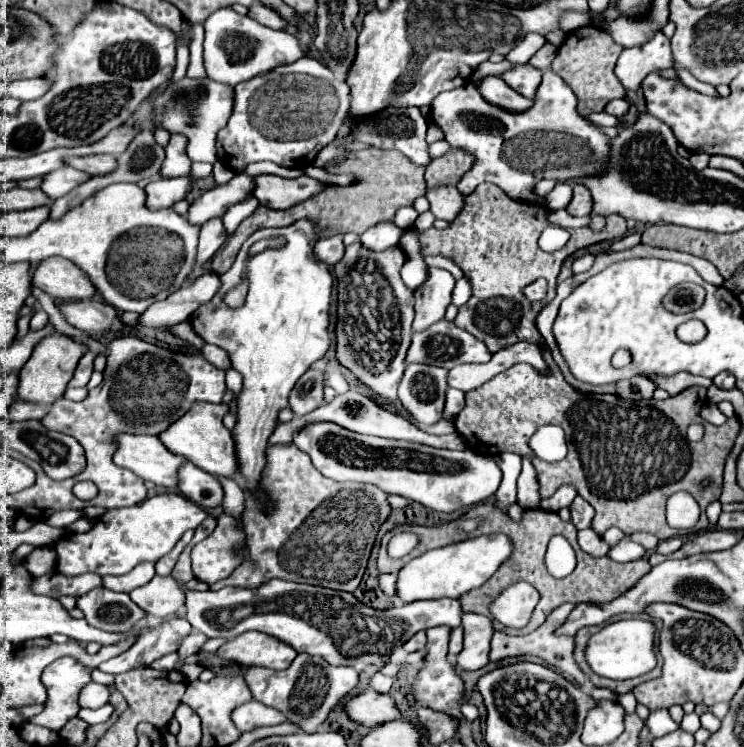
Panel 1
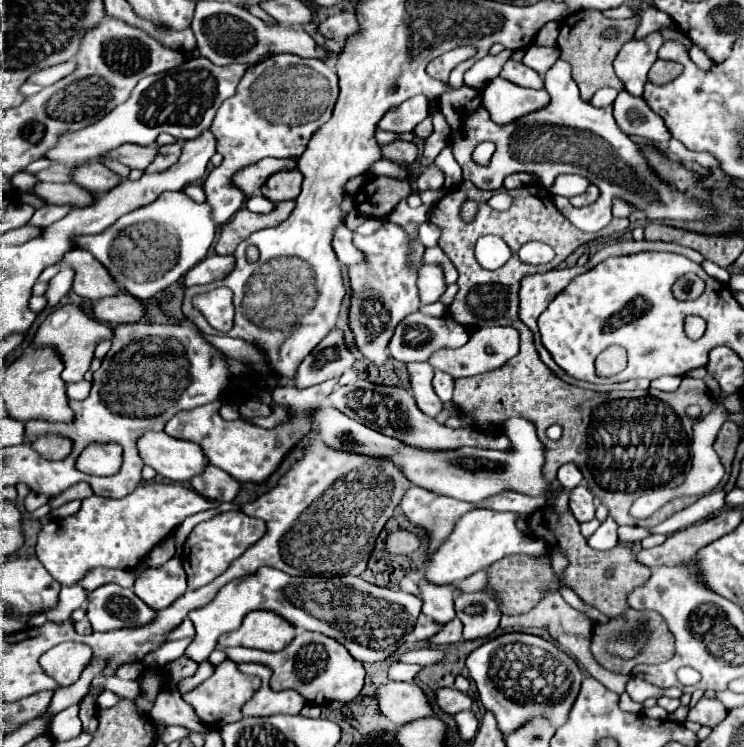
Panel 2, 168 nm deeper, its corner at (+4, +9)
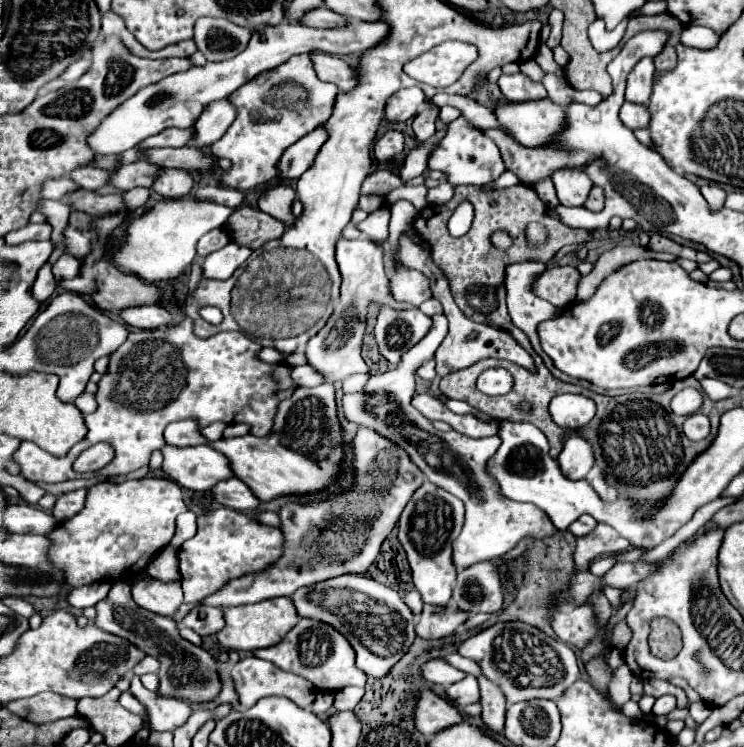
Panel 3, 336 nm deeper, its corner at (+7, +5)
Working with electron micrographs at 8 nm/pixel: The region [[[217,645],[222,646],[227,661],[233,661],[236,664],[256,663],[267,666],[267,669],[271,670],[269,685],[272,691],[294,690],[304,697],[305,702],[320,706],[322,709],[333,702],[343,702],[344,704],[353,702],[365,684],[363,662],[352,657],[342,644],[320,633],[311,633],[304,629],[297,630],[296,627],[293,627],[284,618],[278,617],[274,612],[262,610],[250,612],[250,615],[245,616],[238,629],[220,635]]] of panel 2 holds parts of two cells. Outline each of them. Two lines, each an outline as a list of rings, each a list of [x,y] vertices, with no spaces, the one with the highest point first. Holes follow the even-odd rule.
[[[254,611],[245,616],[238,629],[220,635],[217,645],[280,652],[290,645],[297,631],[296,627],[274,612]]]
[[[301,629],[294,640],[280,652],[265,652],[254,648],[222,646],[227,661],[256,663],[271,670],[270,689],[275,692],[294,690],[304,697],[308,704],[326,708],[333,702],[348,704],[358,697],[365,684],[363,662],[352,657],[342,644],[320,633],[311,633]]]

